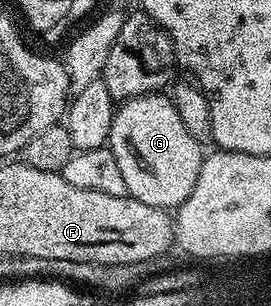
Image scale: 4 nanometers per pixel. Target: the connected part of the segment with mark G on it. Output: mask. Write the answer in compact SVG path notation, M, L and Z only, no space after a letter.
M155 93L125 99L116 108L110 125L107 147L118 161L122 181L133 199L142 205L154 205L165 209L181 207L198 181L198 173L204 164L202 144L190 137L190 129L182 125L178 109L164 93Z

